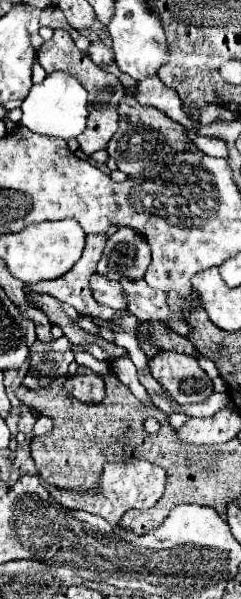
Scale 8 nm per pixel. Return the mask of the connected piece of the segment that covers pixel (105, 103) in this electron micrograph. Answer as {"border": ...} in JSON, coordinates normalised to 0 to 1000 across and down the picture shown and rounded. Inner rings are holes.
{"border":[[[228,48],[228,58],[162,82],[154,102],[170,105],[170,112],[195,122],[278,119],[286,125],[303,125],[361,149],[361,155],[369,155],[361,215],[336,225],[320,225],[320,235],[328,235],[336,252],[353,259],[386,259],[394,252],[436,249],[436,242],[452,239],[452,232],[485,219],[485,169],[502,169],[502,162],[519,159],[519,145],[494,139],[494,132],[477,132],[452,122],[419,122],[419,115],[402,115],[402,109],[386,109],[386,102],[369,102],[369,95],[353,95],[353,88],[336,88],[311,78],[295,58],[261,48]]]}

